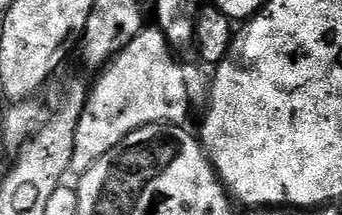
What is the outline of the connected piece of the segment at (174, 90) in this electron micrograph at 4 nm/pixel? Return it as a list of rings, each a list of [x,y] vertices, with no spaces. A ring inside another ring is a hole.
[[[146,28],[127,44],[127,48],[120,50],[109,63],[100,71],[98,80],[89,90],[89,98],[83,108],[83,116],[79,116],[79,128],[75,128],[75,152],[71,156],[71,170],[74,175],[86,174],[115,144],[127,140],[131,132],[135,132],[144,126],[168,122],[170,124],[181,124],[189,114],[189,86],[185,83],[185,74],[181,66],[176,62],[175,51],[169,41],[163,36],[163,32],[156,28]]]

